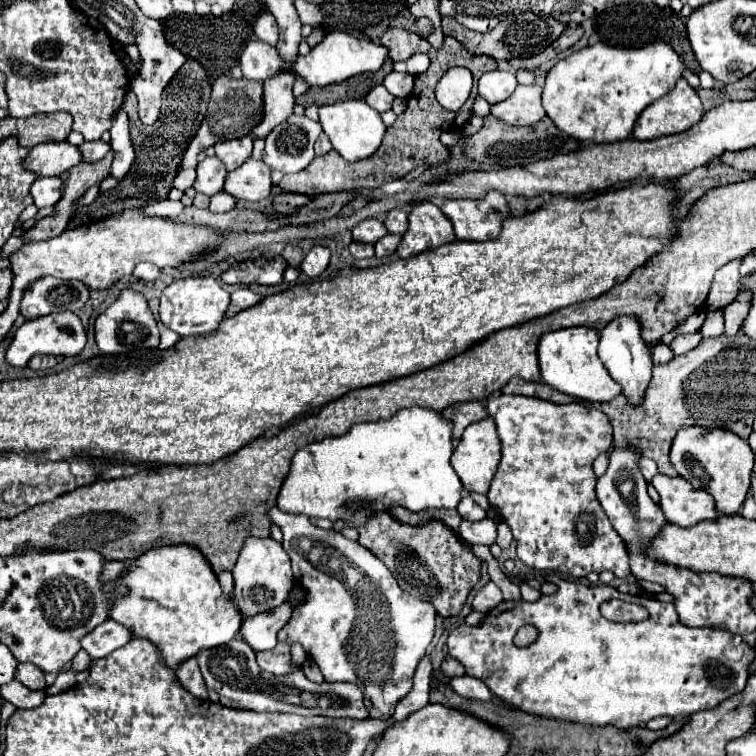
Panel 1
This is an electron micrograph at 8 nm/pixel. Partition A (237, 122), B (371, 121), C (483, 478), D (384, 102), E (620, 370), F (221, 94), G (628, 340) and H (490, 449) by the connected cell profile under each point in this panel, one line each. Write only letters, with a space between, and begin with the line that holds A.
A F
B
C H
D
E G

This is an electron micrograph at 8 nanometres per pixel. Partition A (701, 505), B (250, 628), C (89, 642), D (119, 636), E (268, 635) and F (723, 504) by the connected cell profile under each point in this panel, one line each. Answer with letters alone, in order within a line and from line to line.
A
B E
C D
F

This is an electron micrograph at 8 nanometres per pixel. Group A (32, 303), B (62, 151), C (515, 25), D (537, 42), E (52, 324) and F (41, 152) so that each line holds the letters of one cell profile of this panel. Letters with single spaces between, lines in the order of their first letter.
A
B F
C D
E

